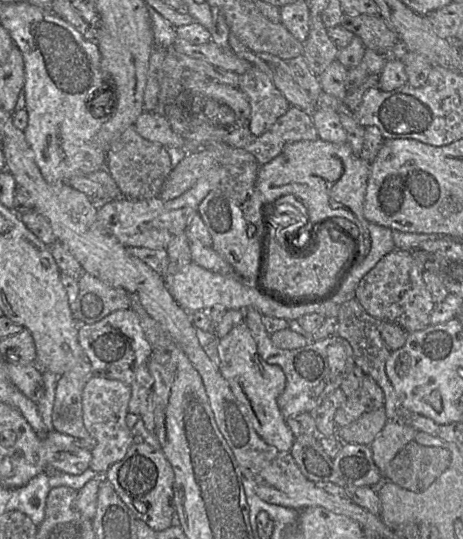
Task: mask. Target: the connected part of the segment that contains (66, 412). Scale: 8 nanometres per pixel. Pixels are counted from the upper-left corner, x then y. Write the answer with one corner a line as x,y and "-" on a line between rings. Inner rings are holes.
83,359
71,370
57,378
52,411
53,429
84,441
92,452
96,441
89,435
83,422
82,392
93,377
88,359

